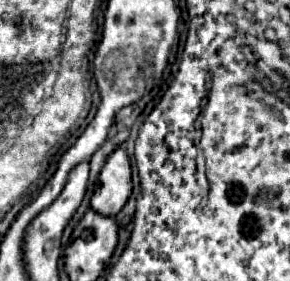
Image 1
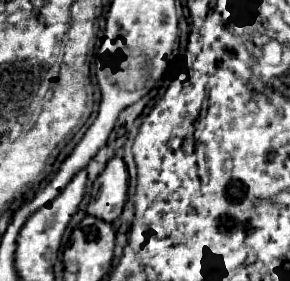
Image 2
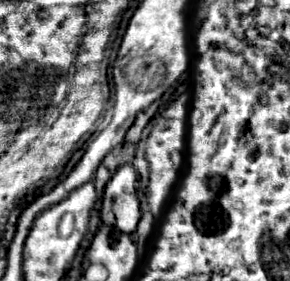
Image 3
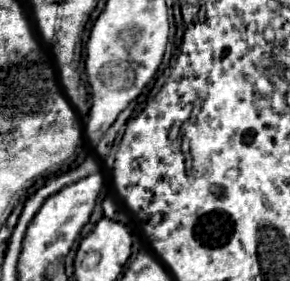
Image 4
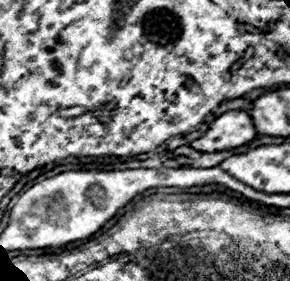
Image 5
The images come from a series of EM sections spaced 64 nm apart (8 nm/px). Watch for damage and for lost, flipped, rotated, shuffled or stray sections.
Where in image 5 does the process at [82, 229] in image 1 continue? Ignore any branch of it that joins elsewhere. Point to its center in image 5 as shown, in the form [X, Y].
[284, 111]

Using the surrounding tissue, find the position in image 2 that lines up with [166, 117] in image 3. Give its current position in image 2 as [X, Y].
[153, 114]

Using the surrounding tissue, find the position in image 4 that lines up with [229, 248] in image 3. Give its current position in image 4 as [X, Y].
[231, 257]

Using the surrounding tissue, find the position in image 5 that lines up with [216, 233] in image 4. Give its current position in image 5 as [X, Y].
[163, 23]

